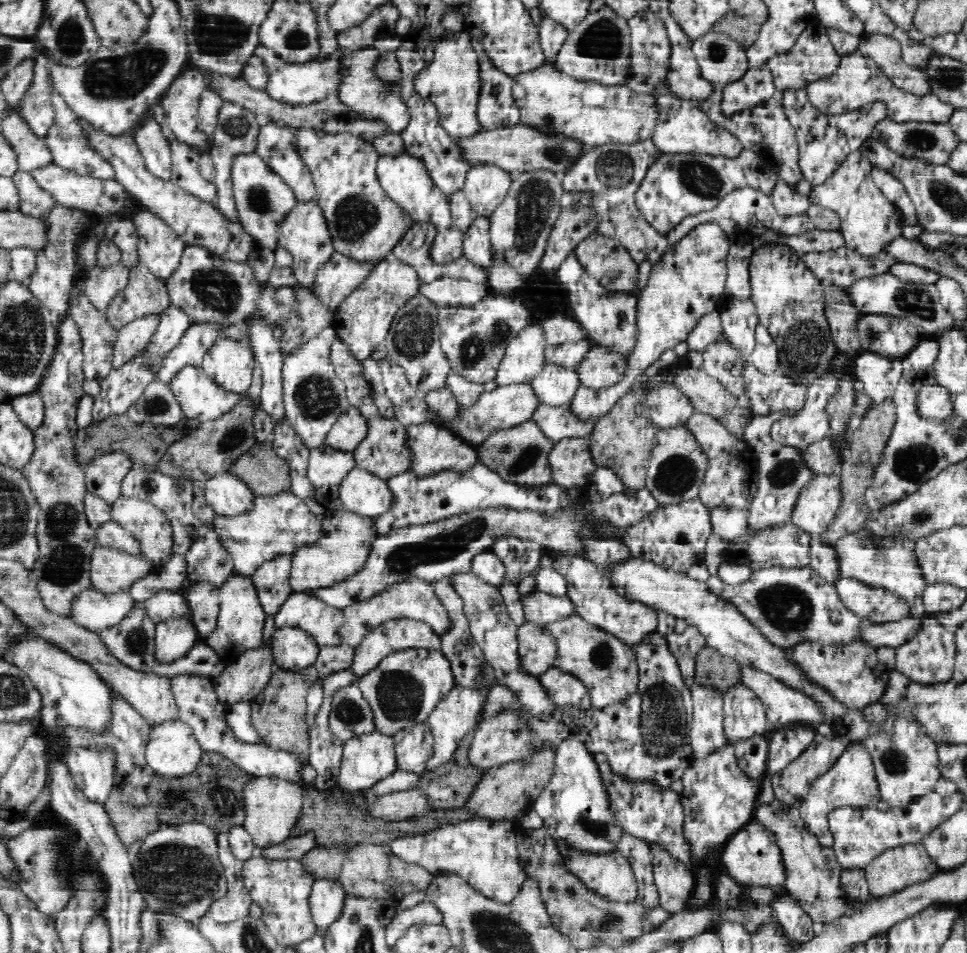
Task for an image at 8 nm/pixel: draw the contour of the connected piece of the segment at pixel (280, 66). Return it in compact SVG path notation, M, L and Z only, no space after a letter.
M261 44L255 50L255 55L263 59L268 72L265 93L283 105L308 105L336 94L337 85L341 82L341 54L339 49L322 62L313 59L300 64L284 62L275 52Z

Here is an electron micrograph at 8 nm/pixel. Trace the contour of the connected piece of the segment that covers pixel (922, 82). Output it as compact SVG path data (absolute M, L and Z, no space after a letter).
M864 32L859 36L857 51L876 62L900 90L916 96L932 94L925 72L922 68L916 68L904 61L901 44L895 38L886 34Z

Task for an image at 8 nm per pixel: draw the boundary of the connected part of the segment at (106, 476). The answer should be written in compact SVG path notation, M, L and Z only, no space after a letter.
M123 452L100 454L84 466L87 492L103 498L111 505L121 495L121 482L128 471L132 470L131 460Z

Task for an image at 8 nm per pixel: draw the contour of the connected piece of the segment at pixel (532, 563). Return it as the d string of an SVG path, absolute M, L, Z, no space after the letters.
M514 536L498 537L490 550L504 563L505 576L501 586L508 582L519 585L530 574L539 573L538 564L544 550L537 542Z

